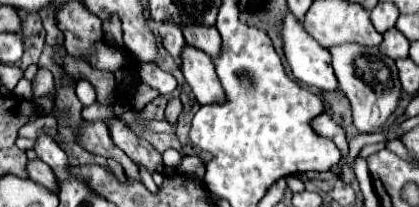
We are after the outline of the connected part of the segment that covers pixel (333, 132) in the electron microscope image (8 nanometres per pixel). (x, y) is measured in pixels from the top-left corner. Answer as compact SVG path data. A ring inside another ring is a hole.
M323 112L323 114L315 116L311 120L311 126L313 126L313 130L317 134L331 138L335 142L335 146L341 150L341 154L347 154L347 136L345 136L345 130L339 124L335 124L329 114Z

